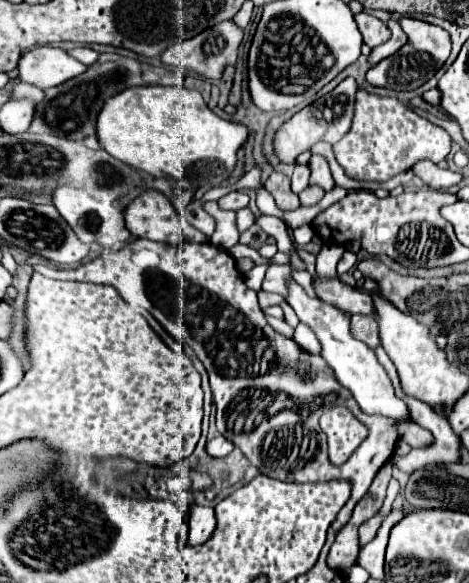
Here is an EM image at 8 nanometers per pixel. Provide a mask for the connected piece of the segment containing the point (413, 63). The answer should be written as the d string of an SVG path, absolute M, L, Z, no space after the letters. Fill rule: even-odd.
M401 17L399 23L401 23L403 31L407 33L409 43L405 47L401 47L395 55L383 59L381 63L377 63L373 69L367 71L367 83L371 83L373 87L387 87L387 89L395 89L395 91L417 89L443 67L443 63L447 61L447 57L451 53L451 39L445 29L419 21L419 19L411 19L411 17Z

